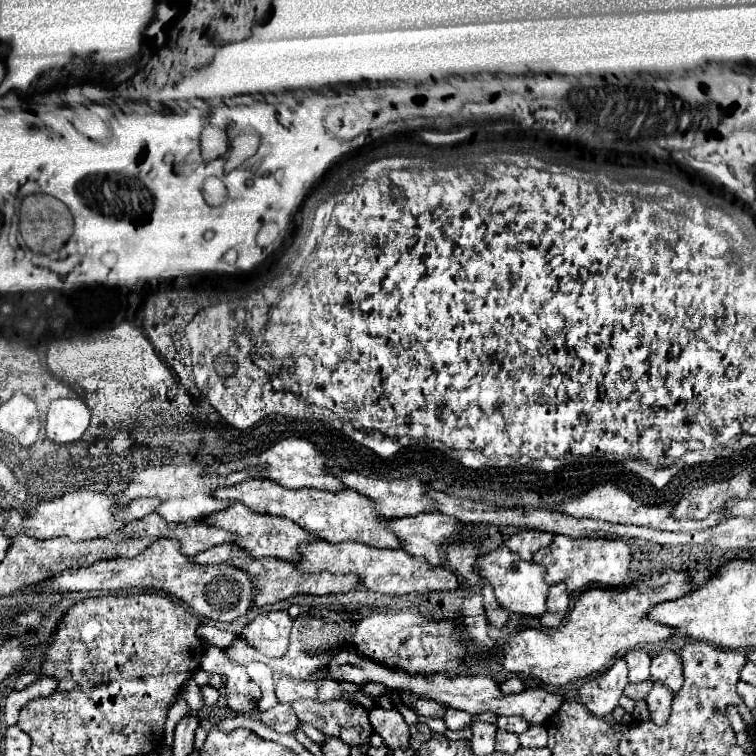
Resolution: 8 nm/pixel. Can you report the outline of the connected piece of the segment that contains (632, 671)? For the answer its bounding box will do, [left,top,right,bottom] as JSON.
[625,649,651,681]

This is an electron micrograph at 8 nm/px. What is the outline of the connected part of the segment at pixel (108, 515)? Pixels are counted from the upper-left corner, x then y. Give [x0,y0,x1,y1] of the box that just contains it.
[1,491,160,541]

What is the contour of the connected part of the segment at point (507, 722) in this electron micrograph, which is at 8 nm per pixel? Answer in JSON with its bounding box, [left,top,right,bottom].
[497,716,530,735]

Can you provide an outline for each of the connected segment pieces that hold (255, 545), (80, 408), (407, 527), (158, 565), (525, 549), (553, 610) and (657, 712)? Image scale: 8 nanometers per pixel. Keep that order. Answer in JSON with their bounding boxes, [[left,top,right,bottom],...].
[[201,503,315,561],[47,397,91,443],[389,511,461,567],[37,539,253,621],[507,531,555,561],[539,583,569,629],[647,683,671,725]]

